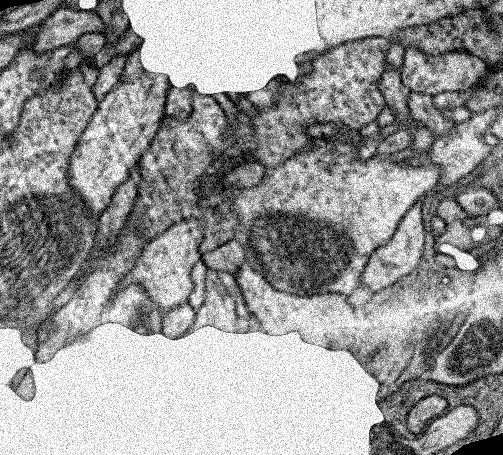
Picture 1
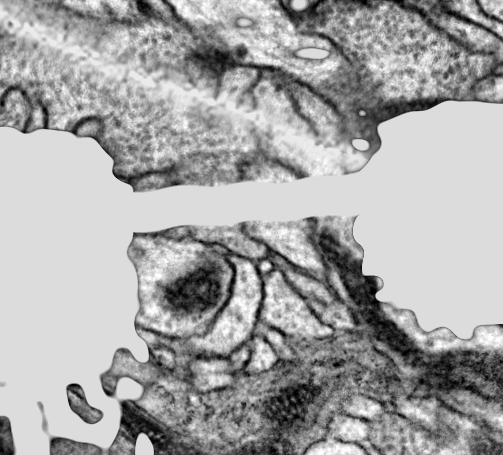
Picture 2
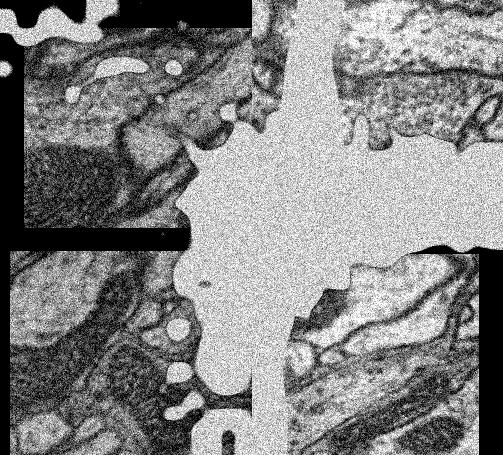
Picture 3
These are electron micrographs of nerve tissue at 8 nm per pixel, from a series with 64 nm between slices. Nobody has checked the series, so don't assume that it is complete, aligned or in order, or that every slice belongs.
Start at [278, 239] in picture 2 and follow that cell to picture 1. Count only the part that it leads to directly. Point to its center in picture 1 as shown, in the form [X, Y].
[164, 267]

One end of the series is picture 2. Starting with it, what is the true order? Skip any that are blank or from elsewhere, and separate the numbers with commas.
2, 3, 1

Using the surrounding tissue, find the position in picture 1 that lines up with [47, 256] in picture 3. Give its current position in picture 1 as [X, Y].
[64, 300]

